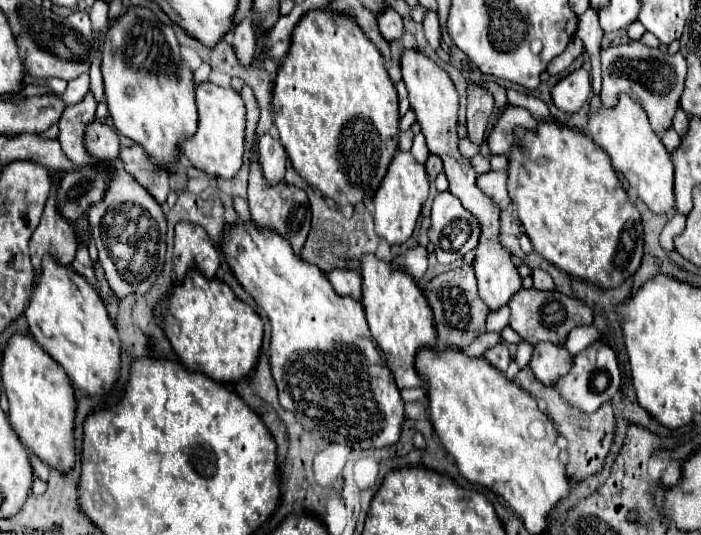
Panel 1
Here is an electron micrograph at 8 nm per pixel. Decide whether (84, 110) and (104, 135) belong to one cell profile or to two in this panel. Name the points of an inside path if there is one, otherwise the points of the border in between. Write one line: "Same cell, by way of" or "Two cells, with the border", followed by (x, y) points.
Two cells, with the border (96, 119), (93, 119), (86, 126), (84, 144), (89, 155), (101, 161)

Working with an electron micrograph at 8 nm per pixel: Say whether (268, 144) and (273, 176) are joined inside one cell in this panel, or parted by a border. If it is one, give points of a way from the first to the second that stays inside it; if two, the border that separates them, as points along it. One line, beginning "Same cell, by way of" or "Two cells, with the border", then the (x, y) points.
Same cell, by way of (265, 157)

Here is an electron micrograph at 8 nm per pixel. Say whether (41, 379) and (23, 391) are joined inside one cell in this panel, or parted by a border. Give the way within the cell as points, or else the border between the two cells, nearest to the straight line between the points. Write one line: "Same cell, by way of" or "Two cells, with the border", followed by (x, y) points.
Same cell, by way of (26, 389)

